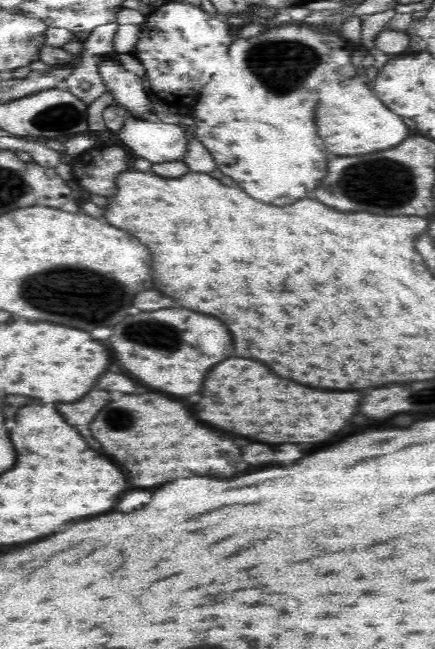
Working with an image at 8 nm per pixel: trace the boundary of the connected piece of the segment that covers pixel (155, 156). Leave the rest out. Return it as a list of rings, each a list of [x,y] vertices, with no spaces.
[[[134,117],[118,130],[118,138],[134,154],[154,164],[184,160],[188,138],[181,125],[154,118]]]

